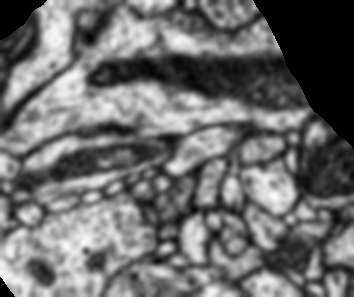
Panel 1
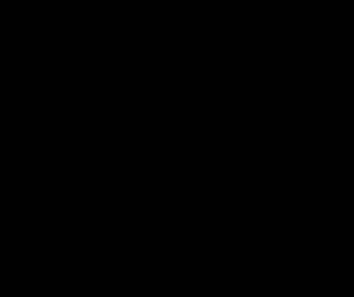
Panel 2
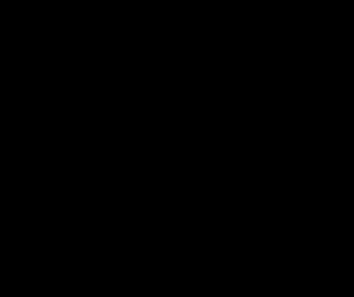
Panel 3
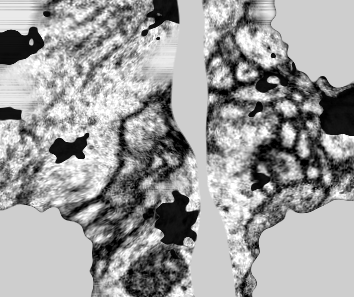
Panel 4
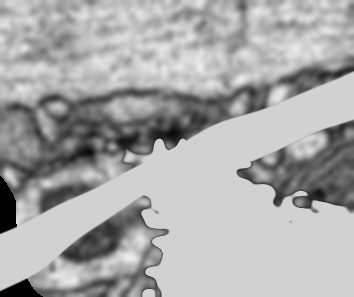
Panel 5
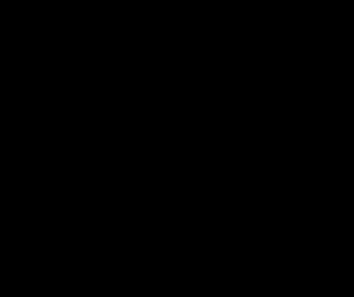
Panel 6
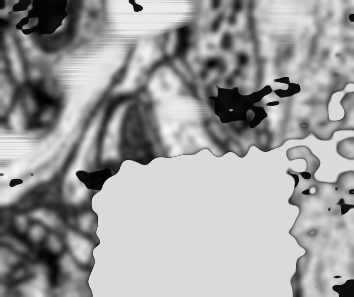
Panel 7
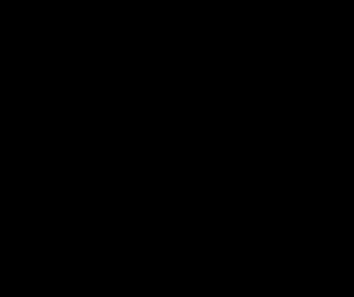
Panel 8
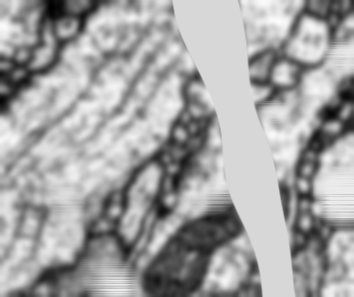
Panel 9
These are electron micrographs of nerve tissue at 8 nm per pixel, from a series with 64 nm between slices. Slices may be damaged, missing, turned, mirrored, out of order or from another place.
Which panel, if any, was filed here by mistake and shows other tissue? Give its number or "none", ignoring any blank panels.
7

